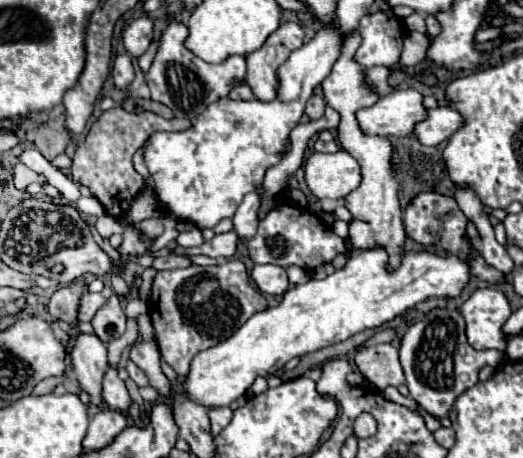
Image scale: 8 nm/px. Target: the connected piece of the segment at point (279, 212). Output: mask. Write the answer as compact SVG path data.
M282 204L270 210L264 220L260 220L258 232L248 242L248 252L254 264L276 264L280 268L298 266L302 270L314 270L326 262L332 262L338 252L346 252L346 244L334 234L332 228L326 224L322 228L322 220L312 212L292 204Z

